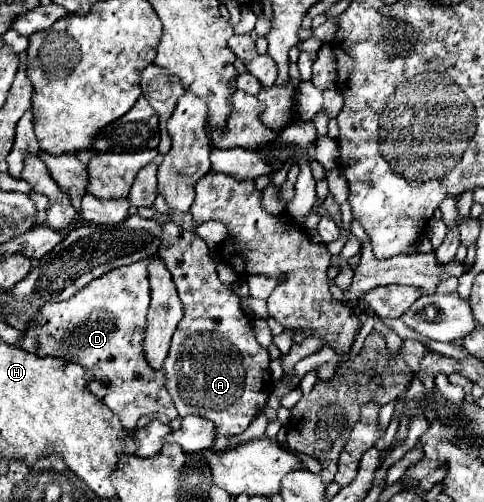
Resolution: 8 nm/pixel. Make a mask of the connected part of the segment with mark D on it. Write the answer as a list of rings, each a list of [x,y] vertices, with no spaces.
[[[156,256],[100,276],[66,302],[46,304],[36,318],[36,326],[30,326],[18,344],[36,356],[52,356],[80,364],[86,370],[90,392],[120,416],[126,430],[134,430],[142,416],[160,414],[168,420],[178,418],[166,388],[166,374],[164,370],[148,366],[142,346],[150,304],[148,264],[154,258]]]

